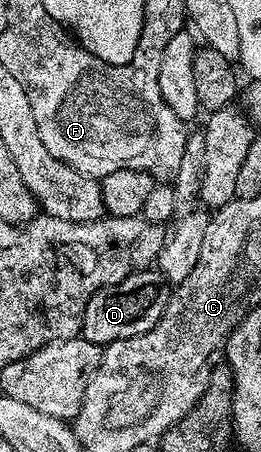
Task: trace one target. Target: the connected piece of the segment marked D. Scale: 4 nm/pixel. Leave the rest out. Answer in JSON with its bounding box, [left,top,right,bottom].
[82,270,173,346]

